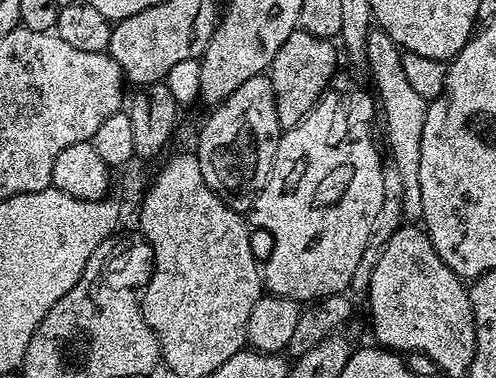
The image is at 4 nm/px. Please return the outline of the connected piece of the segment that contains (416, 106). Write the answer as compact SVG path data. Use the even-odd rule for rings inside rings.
M380 27L371 29L366 38L366 68L372 71L372 80L376 83L374 87L375 95L378 97L378 112L384 116L384 136L382 138L388 142L386 152L392 155L392 164L396 167L396 176L400 179L400 204L404 207L404 220L408 222L419 221L422 217L422 186L418 186L418 161L422 158L422 126L426 126L426 110L429 101L417 93L410 86L409 79L406 78L405 71L402 68L402 50L397 44L393 43L390 34L386 34Z

